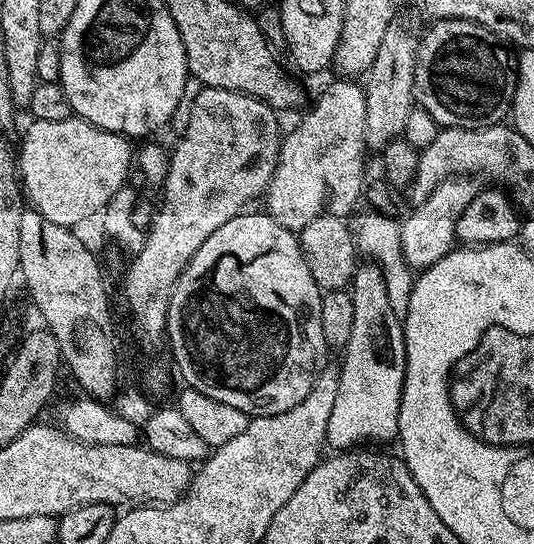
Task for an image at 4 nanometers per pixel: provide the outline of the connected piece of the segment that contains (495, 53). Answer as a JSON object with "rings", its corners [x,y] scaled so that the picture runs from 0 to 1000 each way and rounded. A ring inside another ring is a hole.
{"rings":[[[820,33],[815,48],[796,57],[790,75],[783,81],[783,101],[779,103],[779,132],[775,134],[775,169],[779,188],[788,200],[801,206],[801,213],[809,213],[809,221],[820,224],[822,233],[860,232],[871,239],[903,239],[910,232],[929,232],[942,222],[940,217],[957,208],[959,202],[959,169],[970,153],[970,123],[966,119],[964,101],[955,101],[957,86],[940,72],[931,70],[921,57],[899,44],[886,40],[876,33]]]}

